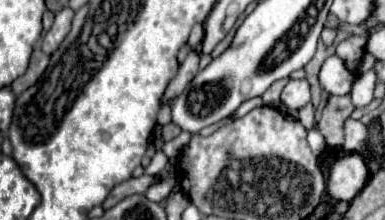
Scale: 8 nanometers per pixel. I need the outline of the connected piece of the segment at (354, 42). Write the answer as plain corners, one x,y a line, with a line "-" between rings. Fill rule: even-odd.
349,36
341,44
337,44
335,54
345,62
347,70
355,70
365,54
365,44
367,44
367,36

